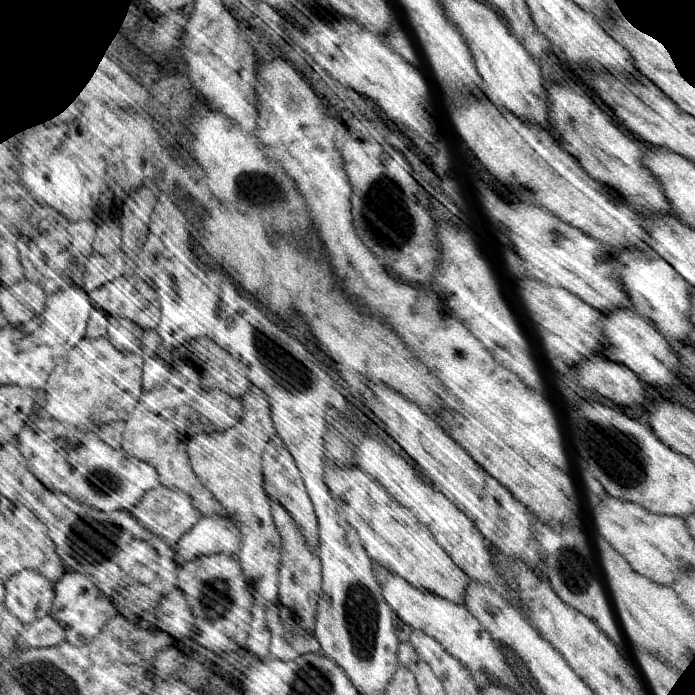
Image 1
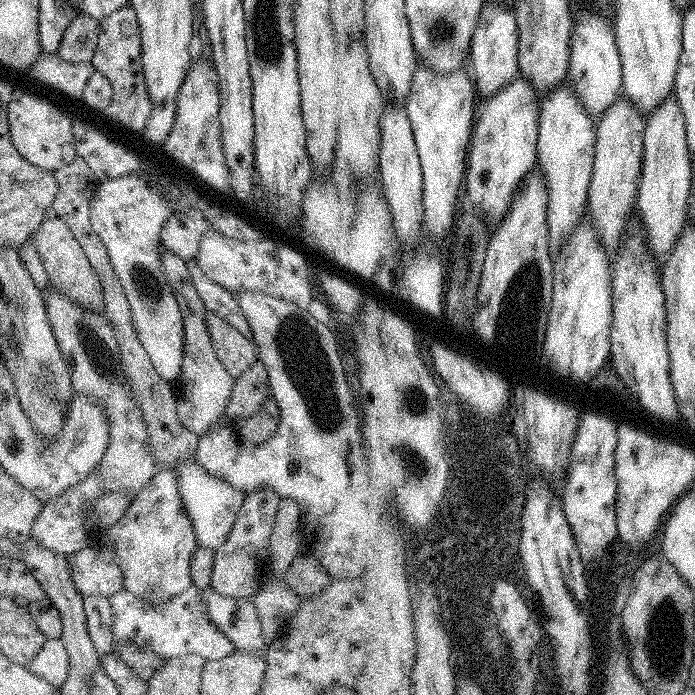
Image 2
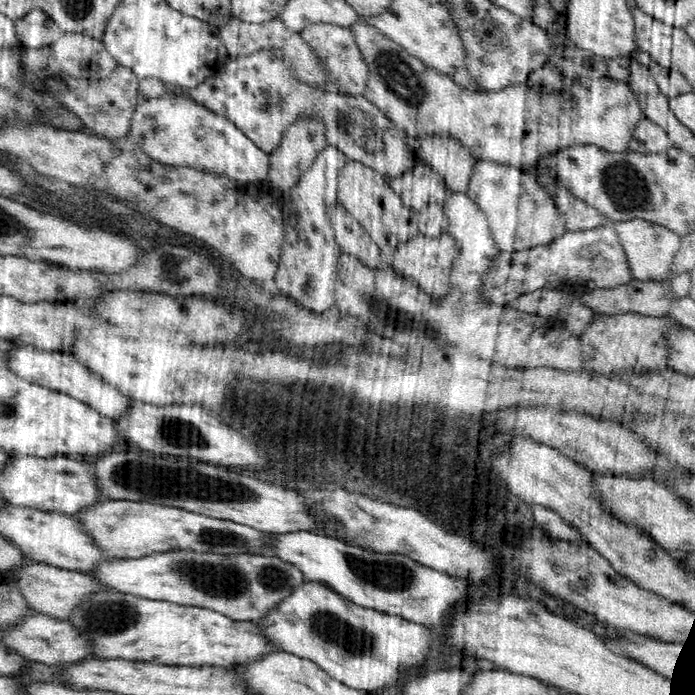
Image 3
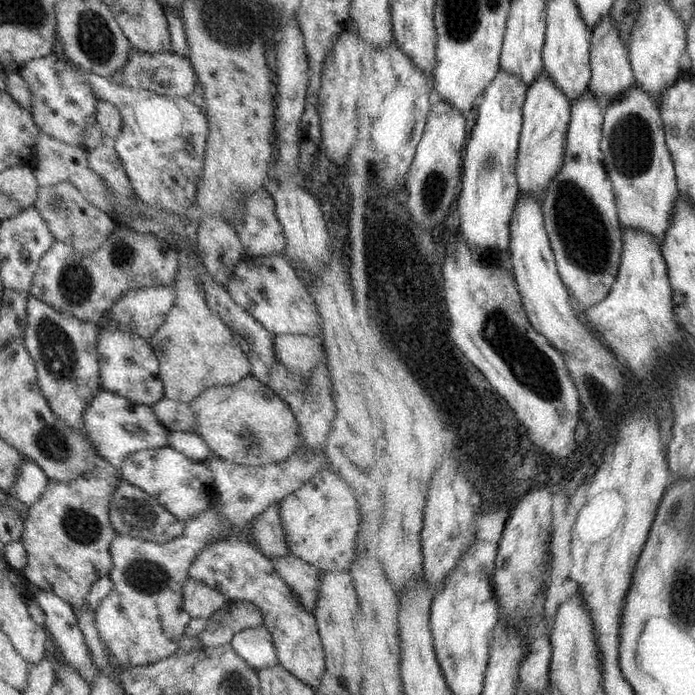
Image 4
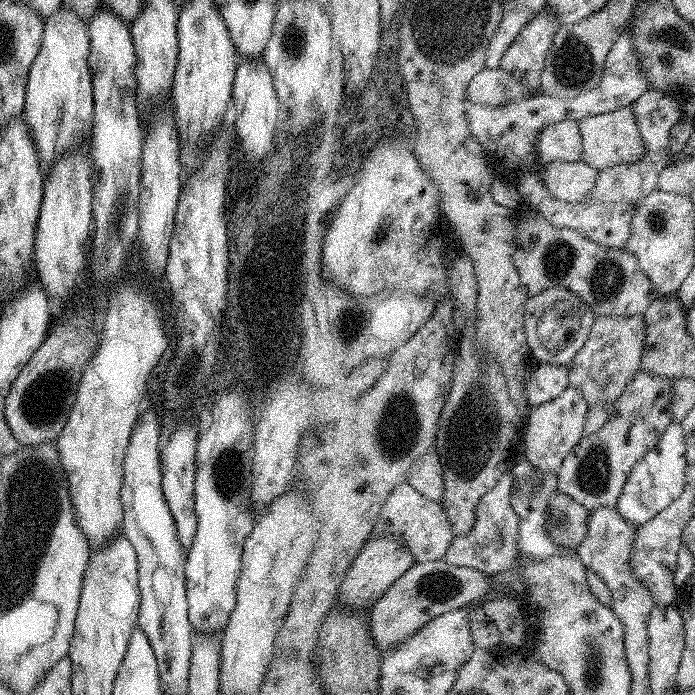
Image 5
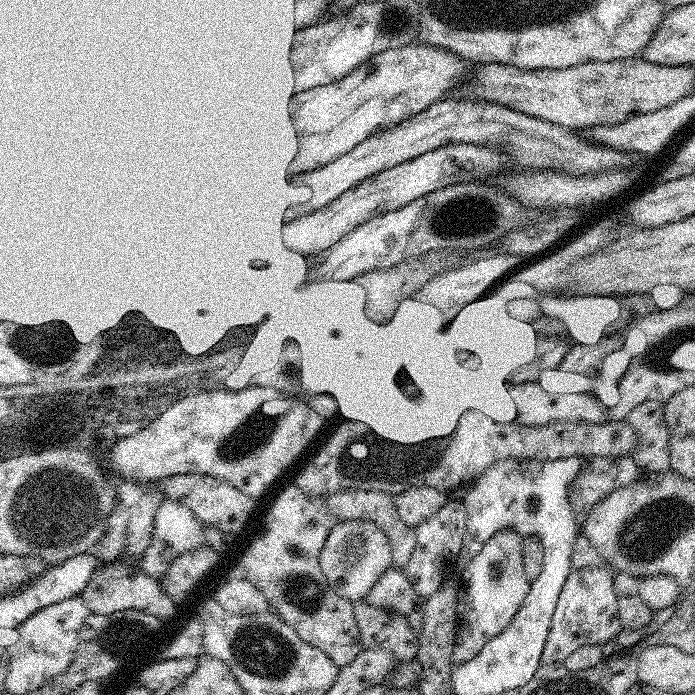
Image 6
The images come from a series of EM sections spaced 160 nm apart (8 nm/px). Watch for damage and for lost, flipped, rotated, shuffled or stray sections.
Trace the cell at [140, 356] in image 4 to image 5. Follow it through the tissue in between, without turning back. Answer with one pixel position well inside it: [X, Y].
[546, 383]

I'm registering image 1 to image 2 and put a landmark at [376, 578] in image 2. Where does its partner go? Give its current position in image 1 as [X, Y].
[180, 169]

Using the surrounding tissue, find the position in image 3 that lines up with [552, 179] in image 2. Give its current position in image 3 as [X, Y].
[134, 546]

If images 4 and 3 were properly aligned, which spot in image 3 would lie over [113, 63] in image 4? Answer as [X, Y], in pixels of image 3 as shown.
[105, 83]

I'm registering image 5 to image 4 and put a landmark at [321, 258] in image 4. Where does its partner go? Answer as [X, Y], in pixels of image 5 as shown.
[350, 262]

